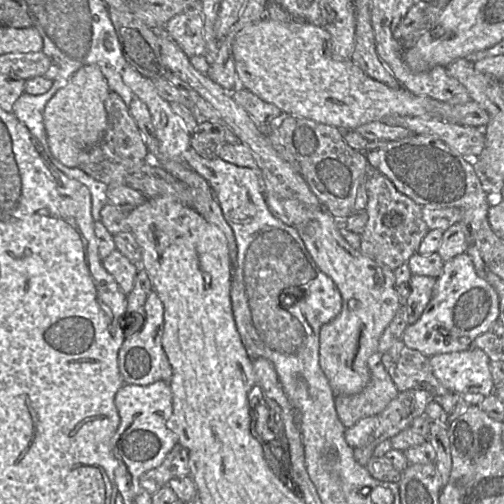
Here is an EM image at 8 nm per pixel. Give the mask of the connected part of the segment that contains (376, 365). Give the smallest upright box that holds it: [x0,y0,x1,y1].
[335,353,399,429]

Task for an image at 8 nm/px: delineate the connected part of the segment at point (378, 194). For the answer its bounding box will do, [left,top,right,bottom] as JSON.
[360,171,429,271]

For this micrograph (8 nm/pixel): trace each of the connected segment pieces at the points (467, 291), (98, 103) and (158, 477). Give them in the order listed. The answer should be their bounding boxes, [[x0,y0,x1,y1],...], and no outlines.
[[402,252,498,357],[43,64,110,167],[143,444,189,487]]

